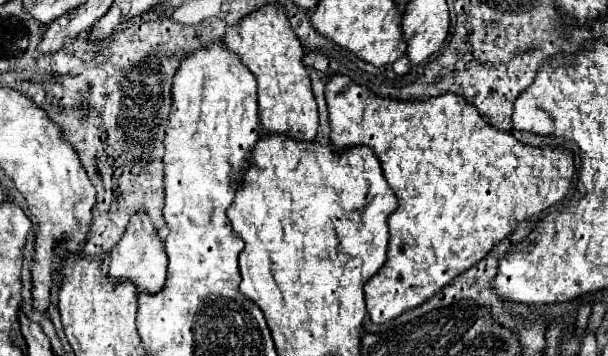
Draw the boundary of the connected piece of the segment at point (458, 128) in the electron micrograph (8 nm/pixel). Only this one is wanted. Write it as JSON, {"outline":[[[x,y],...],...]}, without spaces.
{"outline":[[[333,75],[325,85],[325,99],[333,149],[341,151],[355,145],[371,147],[381,161],[389,187],[399,199],[399,207],[389,217],[385,267],[364,287],[367,313],[373,323],[395,319],[403,311],[421,305],[459,273],[481,261],[493,245],[515,231],[517,223],[565,199],[571,187],[575,165],[569,149],[525,145],[511,133],[491,127],[461,95],[445,93],[439,97],[405,101],[381,97],[345,75]]]}

